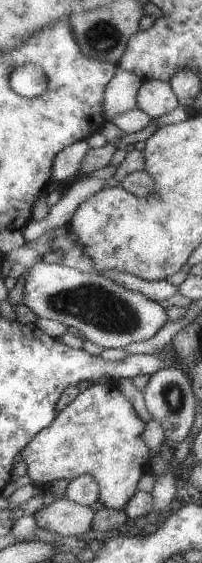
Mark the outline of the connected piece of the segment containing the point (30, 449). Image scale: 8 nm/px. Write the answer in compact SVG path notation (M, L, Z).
M118 380L94 382L88 389L80 392L70 405L58 410L54 421L32 437L32 441L21 451L27 474L35 484L47 488L56 479L74 479L90 473L99 485L99 499L108 509L124 511L126 503L138 492L138 481L150 465L150 449L142 439L146 423L142 421L131 402L118 388Z

